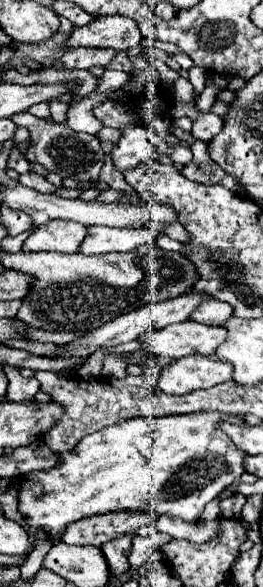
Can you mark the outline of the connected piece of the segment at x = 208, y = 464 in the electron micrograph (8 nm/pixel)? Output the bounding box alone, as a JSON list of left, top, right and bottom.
[18,411,246,541]

